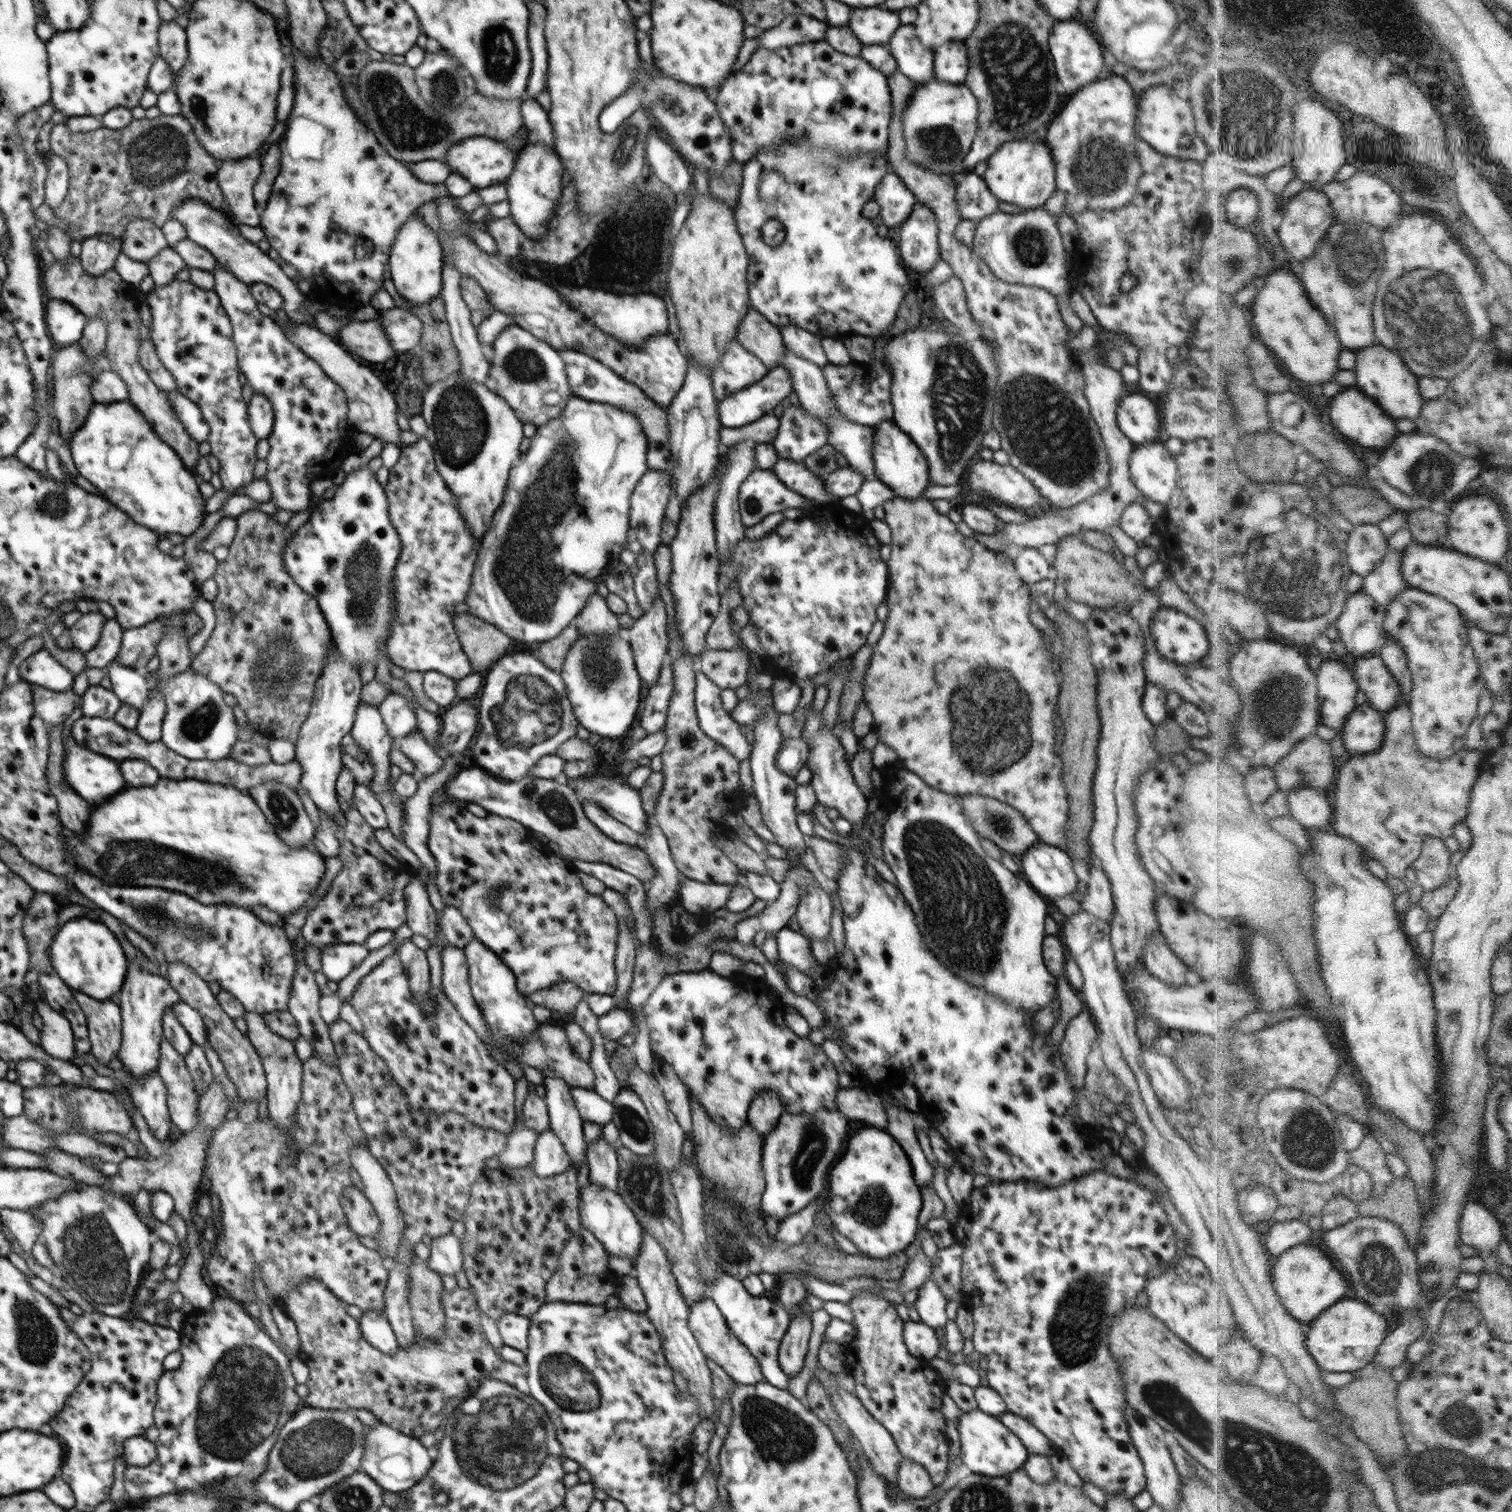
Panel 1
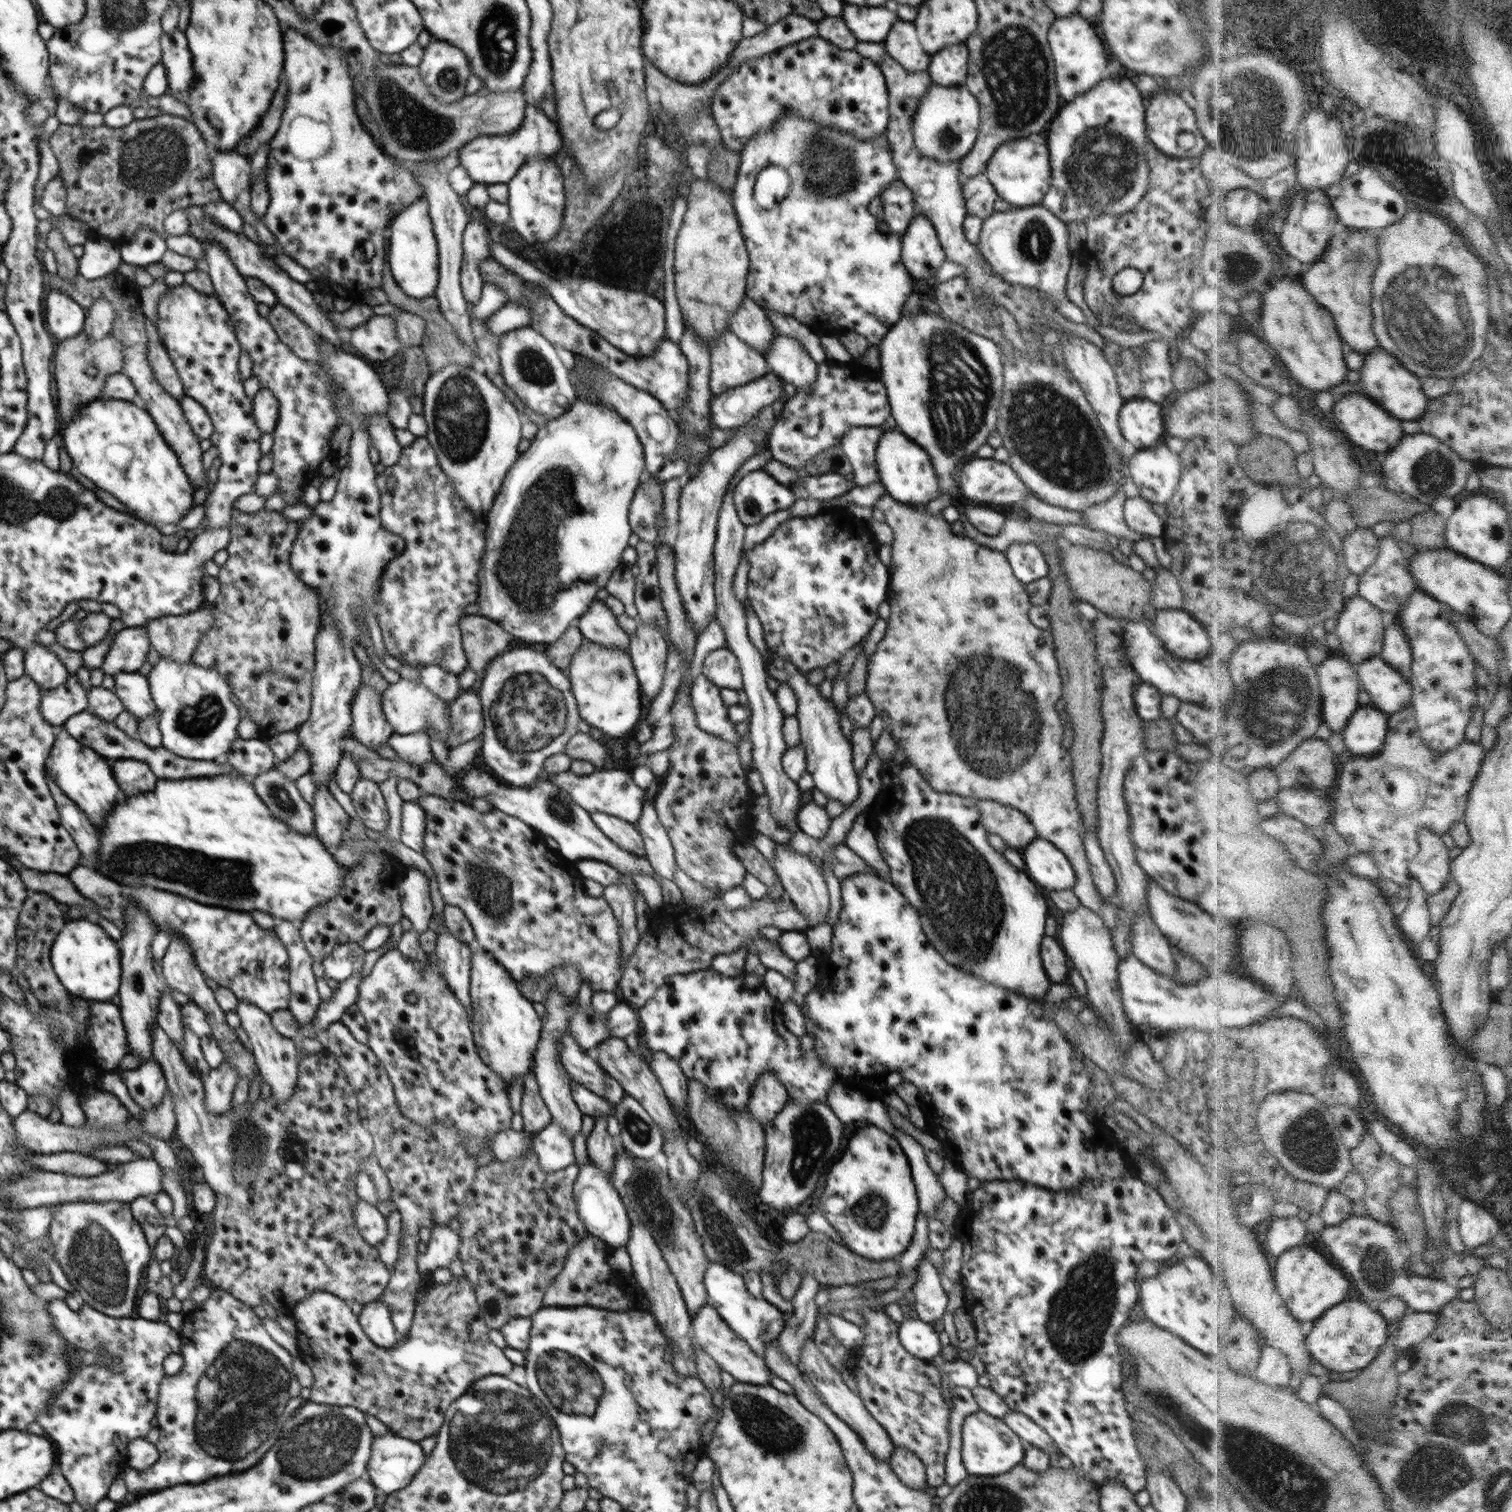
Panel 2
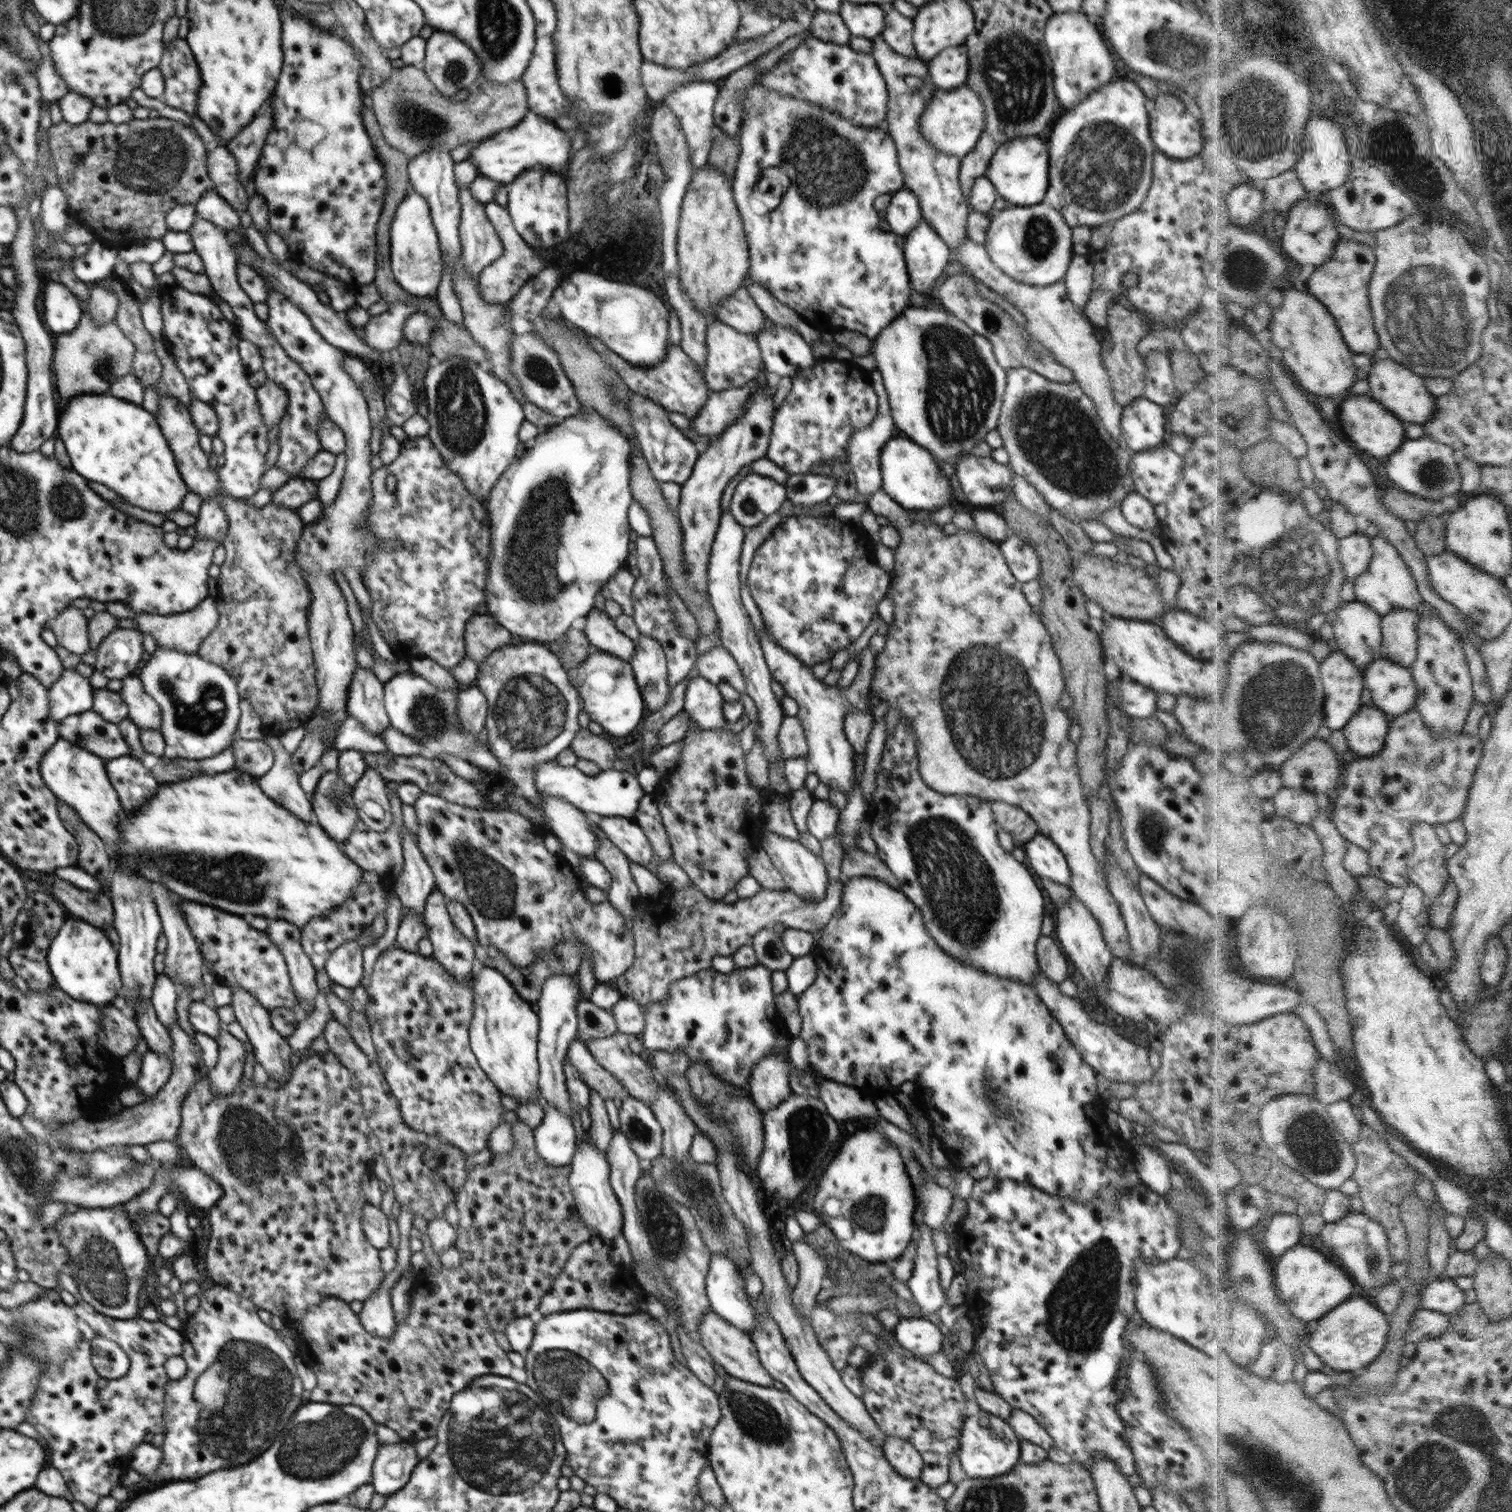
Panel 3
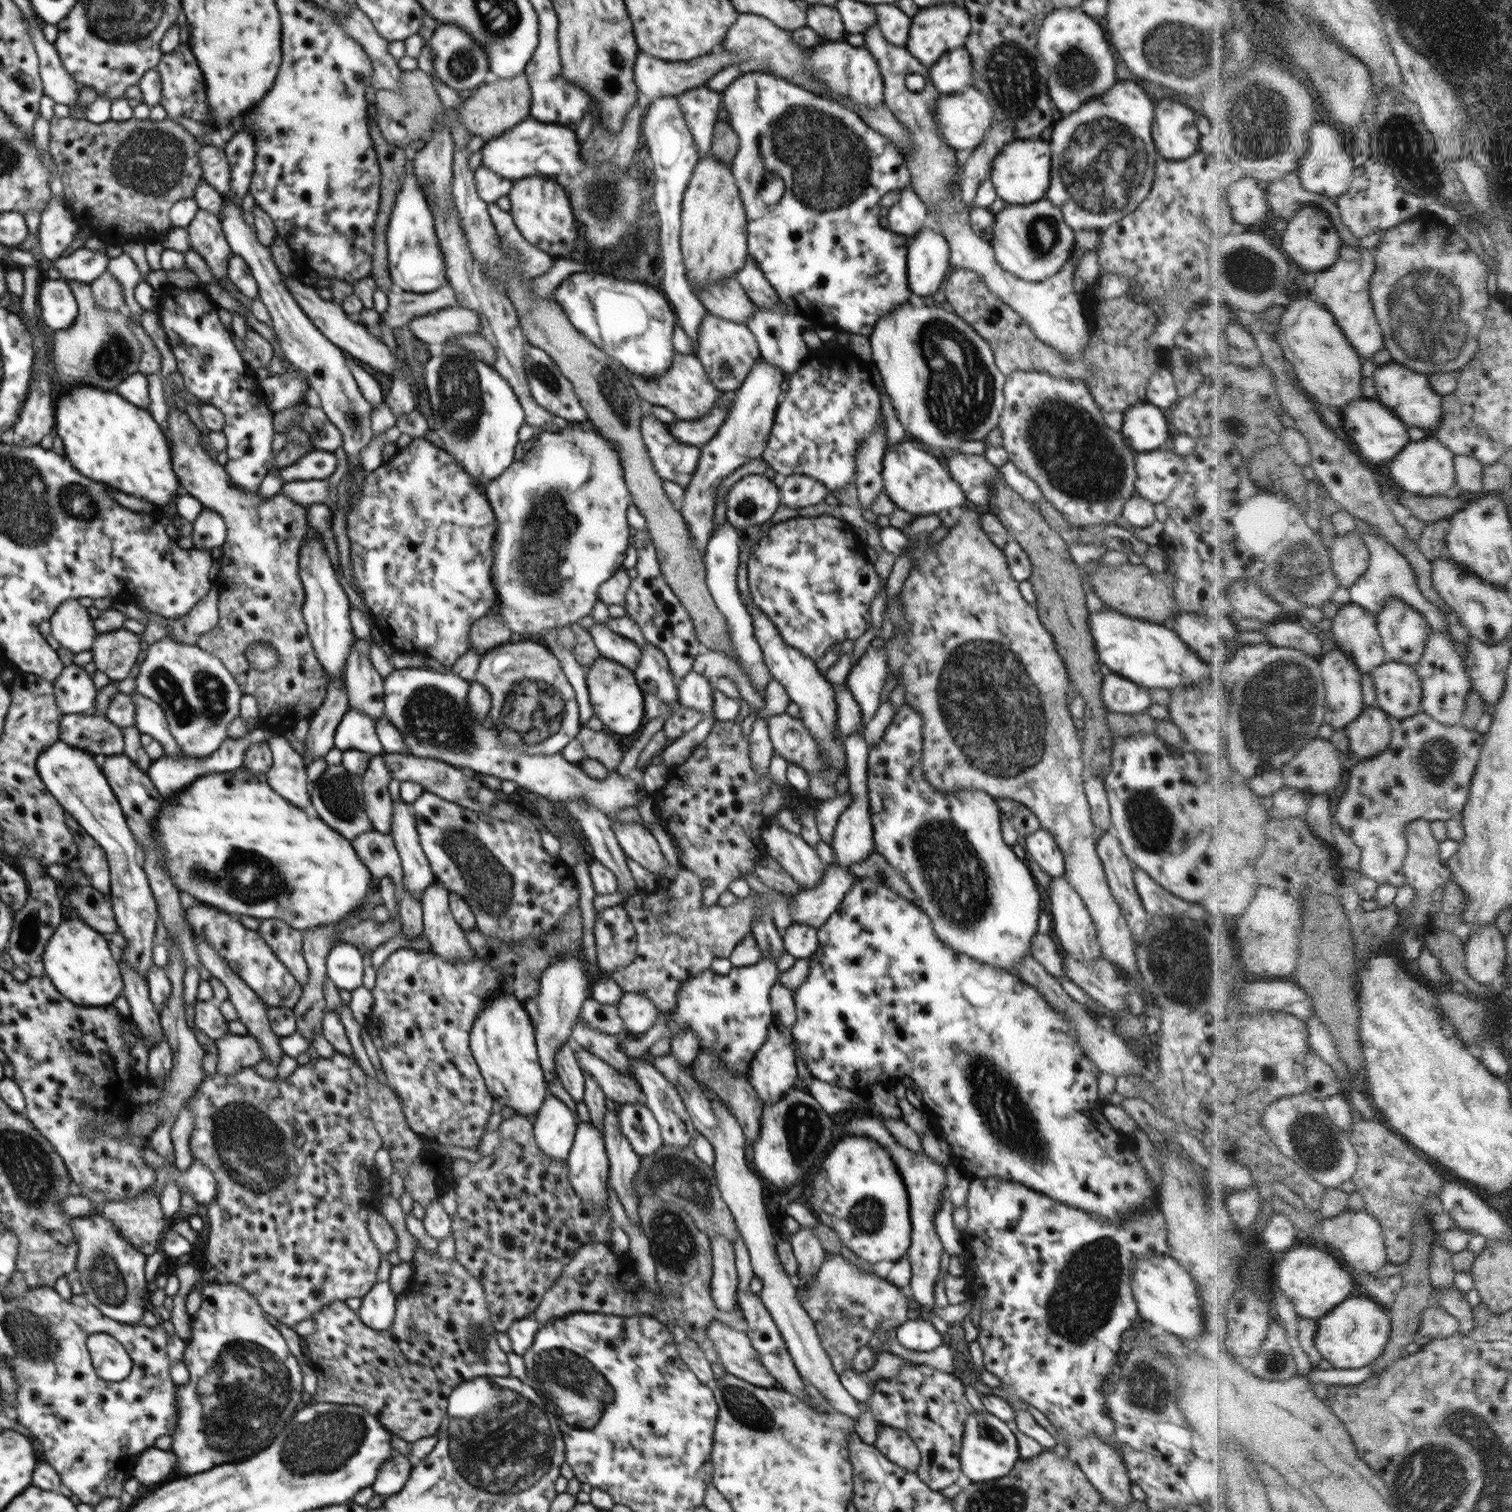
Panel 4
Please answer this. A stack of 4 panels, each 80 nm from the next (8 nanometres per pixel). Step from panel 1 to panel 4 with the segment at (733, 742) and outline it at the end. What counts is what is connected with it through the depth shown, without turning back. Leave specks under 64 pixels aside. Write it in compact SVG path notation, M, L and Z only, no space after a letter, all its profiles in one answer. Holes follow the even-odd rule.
M690 671L684 675L677 686L680 706L693 708L707 716L715 717L713 681L704 675Z

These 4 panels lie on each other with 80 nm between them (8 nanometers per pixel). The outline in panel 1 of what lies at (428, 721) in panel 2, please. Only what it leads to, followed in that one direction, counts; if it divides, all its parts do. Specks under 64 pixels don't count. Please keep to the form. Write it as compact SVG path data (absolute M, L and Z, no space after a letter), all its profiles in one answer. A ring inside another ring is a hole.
M388 693L378 707L388 734L393 739L410 734L417 725L416 714L412 711L410 701L400 693Z

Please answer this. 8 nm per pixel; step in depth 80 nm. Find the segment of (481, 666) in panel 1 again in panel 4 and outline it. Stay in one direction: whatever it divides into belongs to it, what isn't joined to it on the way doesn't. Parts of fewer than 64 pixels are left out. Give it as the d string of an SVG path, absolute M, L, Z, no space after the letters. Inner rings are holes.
M488 614L473 622L469 635L469 648L482 656L490 649L510 643L512 631L499 614Z

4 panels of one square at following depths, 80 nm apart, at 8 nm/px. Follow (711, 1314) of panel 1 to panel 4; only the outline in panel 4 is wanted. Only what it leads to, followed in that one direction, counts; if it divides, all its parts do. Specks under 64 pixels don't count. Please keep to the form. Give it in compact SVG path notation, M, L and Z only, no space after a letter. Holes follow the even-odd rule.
M718 1319L712 1320L706 1329L707 1342L712 1341L725 1371L758 1388L774 1389L778 1385L774 1376L761 1363L756 1349L748 1335L730 1326L724 1326Z

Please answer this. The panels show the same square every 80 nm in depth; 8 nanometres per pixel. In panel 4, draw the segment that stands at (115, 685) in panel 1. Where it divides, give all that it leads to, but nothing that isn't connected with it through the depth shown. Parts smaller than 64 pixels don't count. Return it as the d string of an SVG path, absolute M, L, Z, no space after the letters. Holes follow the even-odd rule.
M136 689L129 695L135 706L135 727L141 733L149 734L155 739L158 739L158 742L163 744L166 757L188 760L188 756L185 756L185 754L181 752L181 748L173 739L167 718L162 708L160 708L160 705L152 699L146 698Z

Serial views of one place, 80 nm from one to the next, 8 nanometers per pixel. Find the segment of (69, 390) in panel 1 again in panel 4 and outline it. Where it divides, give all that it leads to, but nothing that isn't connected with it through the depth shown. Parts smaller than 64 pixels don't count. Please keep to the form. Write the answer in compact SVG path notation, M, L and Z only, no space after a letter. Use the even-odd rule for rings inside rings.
M65 280L65 282L70 286L77 302L78 317L72 327L54 332L54 338L52 338L54 340L52 360L62 389L75 388L75 386L95 386L102 390L114 390L127 376L139 372L138 366L140 366L140 356L142 356L140 343L132 333L132 329L128 327L130 320L128 313L125 310L100 309L94 301L90 285L76 282L76 280Z

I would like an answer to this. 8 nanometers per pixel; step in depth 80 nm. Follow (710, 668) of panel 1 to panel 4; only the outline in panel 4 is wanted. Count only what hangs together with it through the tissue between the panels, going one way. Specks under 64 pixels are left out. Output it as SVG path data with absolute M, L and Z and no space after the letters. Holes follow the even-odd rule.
M703 649L694 659L691 670L704 675L711 681L721 676L731 678L737 684L741 699L747 701L750 708L762 711L764 706L762 695L757 693L741 666L726 653Z

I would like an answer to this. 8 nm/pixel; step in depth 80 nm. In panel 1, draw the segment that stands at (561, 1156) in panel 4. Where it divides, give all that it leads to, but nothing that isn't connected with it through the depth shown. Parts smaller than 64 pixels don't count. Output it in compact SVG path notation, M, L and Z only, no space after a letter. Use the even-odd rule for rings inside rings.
M548 1128L539 1133L535 1144L534 1172L540 1178L550 1178L568 1170L570 1157L560 1139Z

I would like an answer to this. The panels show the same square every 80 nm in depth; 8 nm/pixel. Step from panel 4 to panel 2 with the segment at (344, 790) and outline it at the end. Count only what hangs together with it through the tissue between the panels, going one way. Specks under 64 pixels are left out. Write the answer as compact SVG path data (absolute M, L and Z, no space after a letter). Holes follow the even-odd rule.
M329 784L318 787L314 794L314 835L326 849L333 851L344 844L351 817L330 793Z

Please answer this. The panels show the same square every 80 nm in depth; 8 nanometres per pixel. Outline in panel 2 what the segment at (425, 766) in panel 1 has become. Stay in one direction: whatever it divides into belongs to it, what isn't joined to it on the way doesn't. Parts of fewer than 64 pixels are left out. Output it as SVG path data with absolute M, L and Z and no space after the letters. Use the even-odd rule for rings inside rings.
M424 731L412 734L396 734L393 732L387 740L399 758L414 765L426 765L436 762L430 749L429 736Z

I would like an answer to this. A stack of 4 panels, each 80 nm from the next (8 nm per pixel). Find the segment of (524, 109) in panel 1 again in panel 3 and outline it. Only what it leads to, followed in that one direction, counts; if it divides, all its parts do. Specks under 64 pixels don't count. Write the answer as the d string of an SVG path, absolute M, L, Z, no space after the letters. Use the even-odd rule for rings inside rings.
M528 111L526 116L514 127L506 132L500 131L490 138L479 141L467 160L476 166L477 174L490 177L490 180L507 185L522 171L536 166L544 167L562 175L562 170L568 162L572 133L558 127L554 121Z

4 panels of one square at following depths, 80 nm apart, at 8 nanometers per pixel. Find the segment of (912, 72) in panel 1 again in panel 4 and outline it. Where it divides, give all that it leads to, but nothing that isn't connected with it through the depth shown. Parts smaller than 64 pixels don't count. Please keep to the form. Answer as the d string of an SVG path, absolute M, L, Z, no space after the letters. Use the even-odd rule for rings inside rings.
M894 3L875 5L877 25L884 38L894 46L907 46L911 16L904 14Z

